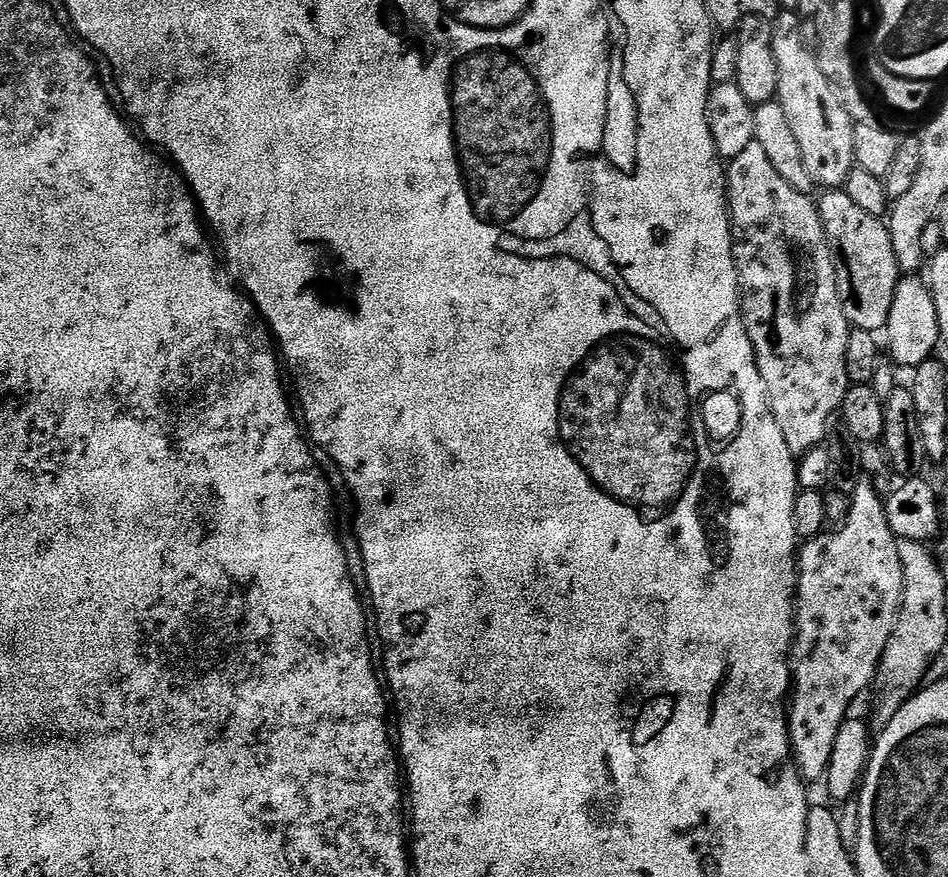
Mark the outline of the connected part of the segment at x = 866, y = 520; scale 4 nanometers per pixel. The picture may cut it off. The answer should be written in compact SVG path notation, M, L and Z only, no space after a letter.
M863 478L856 484L856 489L850 492L851 504L849 516L839 530L828 530L819 536L809 539L798 552L798 575L796 577L796 598L794 601L794 615L796 618L796 630L790 663L792 665L792 687L790 689L790 711L788 712L788 733L792 743L792 759L796 769L804 777L805 781L823 781L828 775L830 758L834 754L834 738L838 738L838 730L849 719L852 703L871 686L872 680L877 679L880 659L884 656L886 646L894 634L896 620L900 616L900 604L904 600L904 575L902 574L902 558L898 558L898 539L887 522L887 510L885 501L876 492L873 481Z

